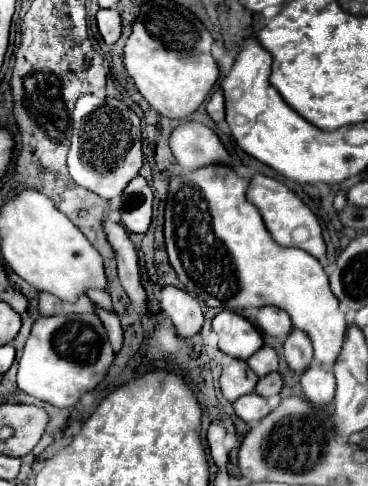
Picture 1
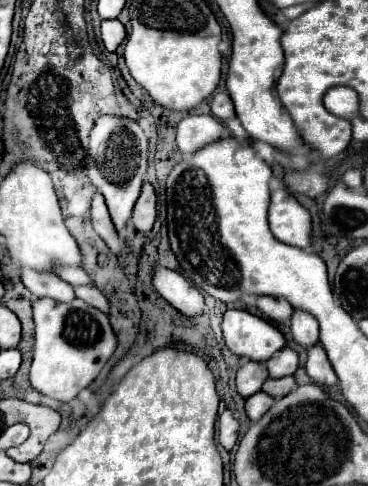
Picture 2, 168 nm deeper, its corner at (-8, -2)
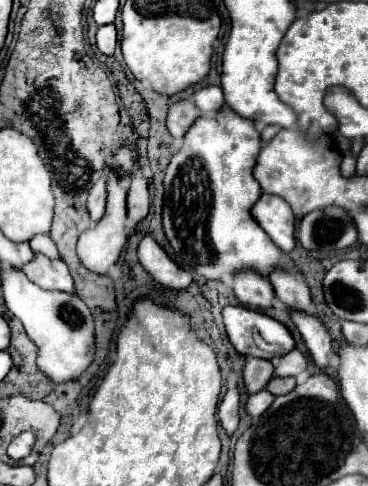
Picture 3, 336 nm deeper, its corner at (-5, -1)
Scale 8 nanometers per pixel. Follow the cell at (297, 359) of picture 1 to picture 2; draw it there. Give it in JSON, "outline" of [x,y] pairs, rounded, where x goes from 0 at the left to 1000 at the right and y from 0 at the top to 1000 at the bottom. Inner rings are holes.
{"outline":[[[799,638],[788,667],[793,667],[793,691],[810,708],[837,716],[864,704],[864,658],[848,646],[826,638]]]}

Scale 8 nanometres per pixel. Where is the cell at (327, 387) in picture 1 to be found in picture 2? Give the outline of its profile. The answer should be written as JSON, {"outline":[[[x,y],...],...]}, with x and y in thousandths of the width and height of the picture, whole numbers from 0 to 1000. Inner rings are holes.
{"outline":[[[853,708],[837,716],[837,745],[832,745],[832,765],[848,778],[848,786],[875,790],[875,794],[908,794],[918,786],[902,749],[870,708]]]}

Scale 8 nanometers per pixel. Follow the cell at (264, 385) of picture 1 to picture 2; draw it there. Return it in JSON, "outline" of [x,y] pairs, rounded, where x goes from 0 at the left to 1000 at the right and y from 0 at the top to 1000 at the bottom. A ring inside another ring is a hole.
{"outline":[[[772,774],[772,778],[755,778],[755,782],[739,782],[739,778],[723,782],[717,794],[712,794],[712,802],[728,807],[734,815],[745,815],[745,819],[766,819],[766,815],[777,815],[799,794],[804,794],[799,774]]]}

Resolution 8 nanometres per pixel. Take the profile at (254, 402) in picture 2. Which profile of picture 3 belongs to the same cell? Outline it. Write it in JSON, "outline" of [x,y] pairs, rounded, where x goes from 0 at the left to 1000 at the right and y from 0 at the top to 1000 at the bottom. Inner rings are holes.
{"outline":[[[704,805],[693,813],[677,813],[671,829],[666,829],[666,846],[682,854],[682,858],[704,858],[736,829],[742,829],[742,813],[731,805]]]}

